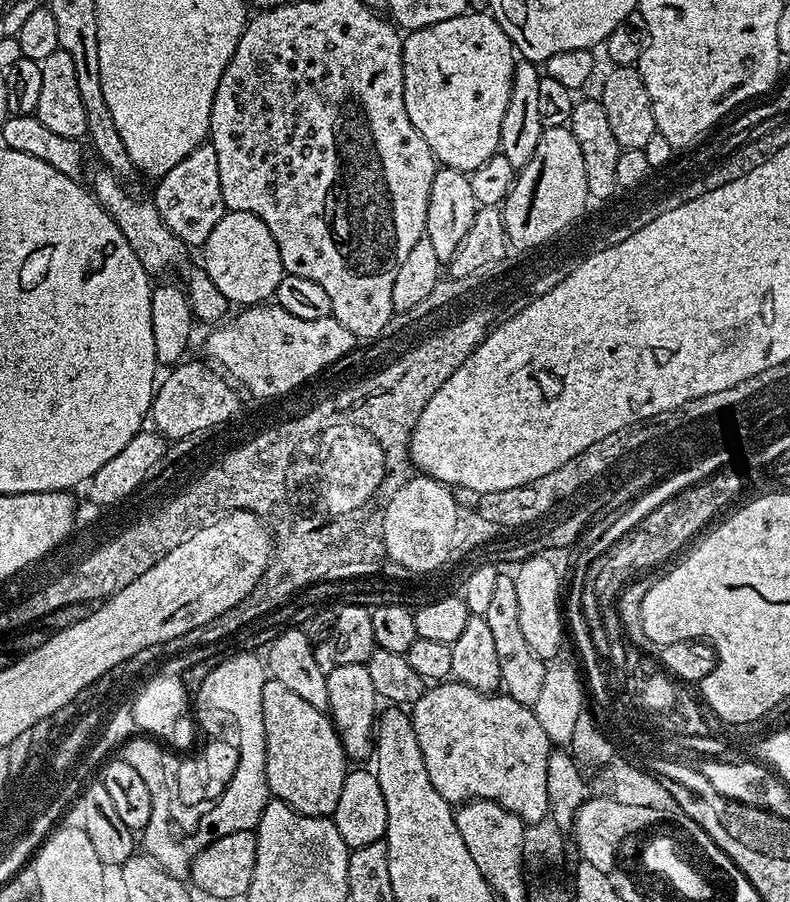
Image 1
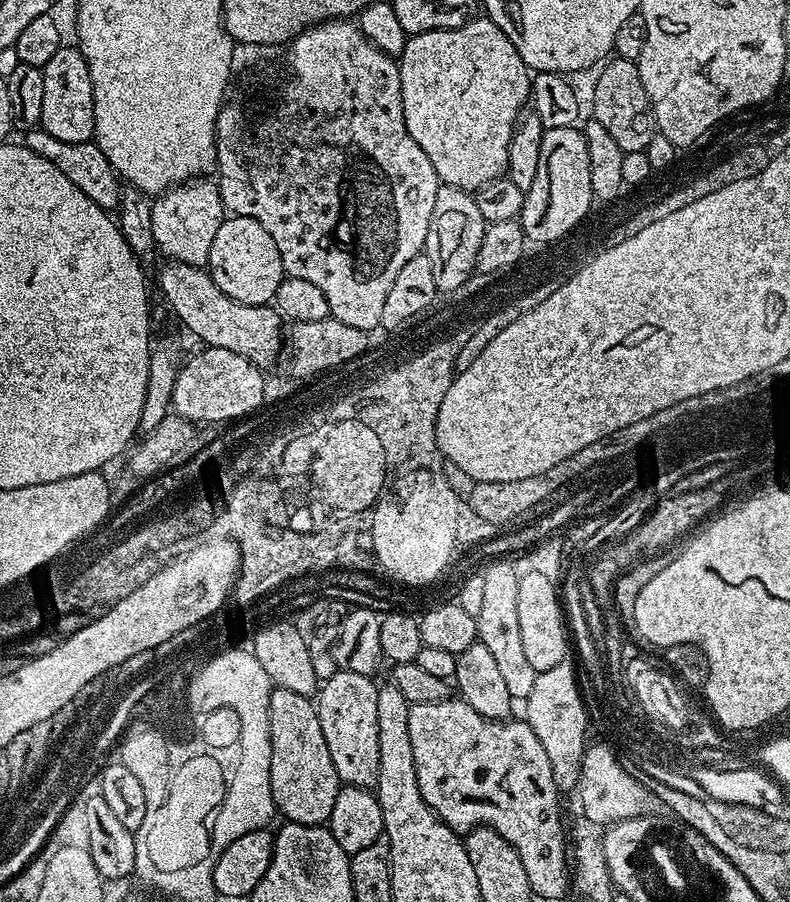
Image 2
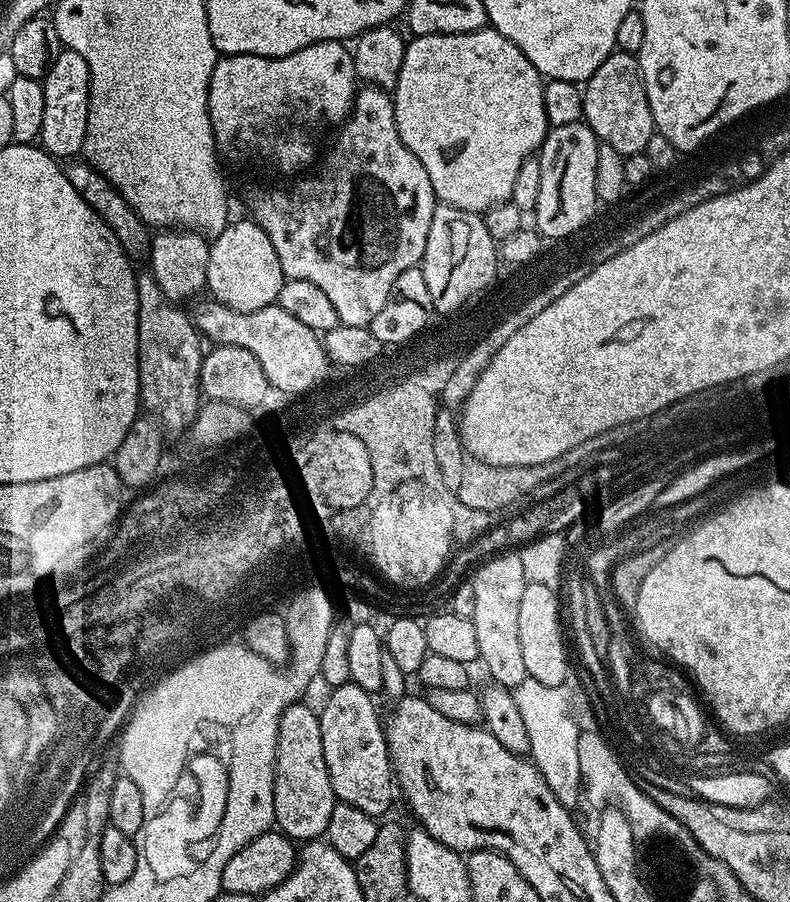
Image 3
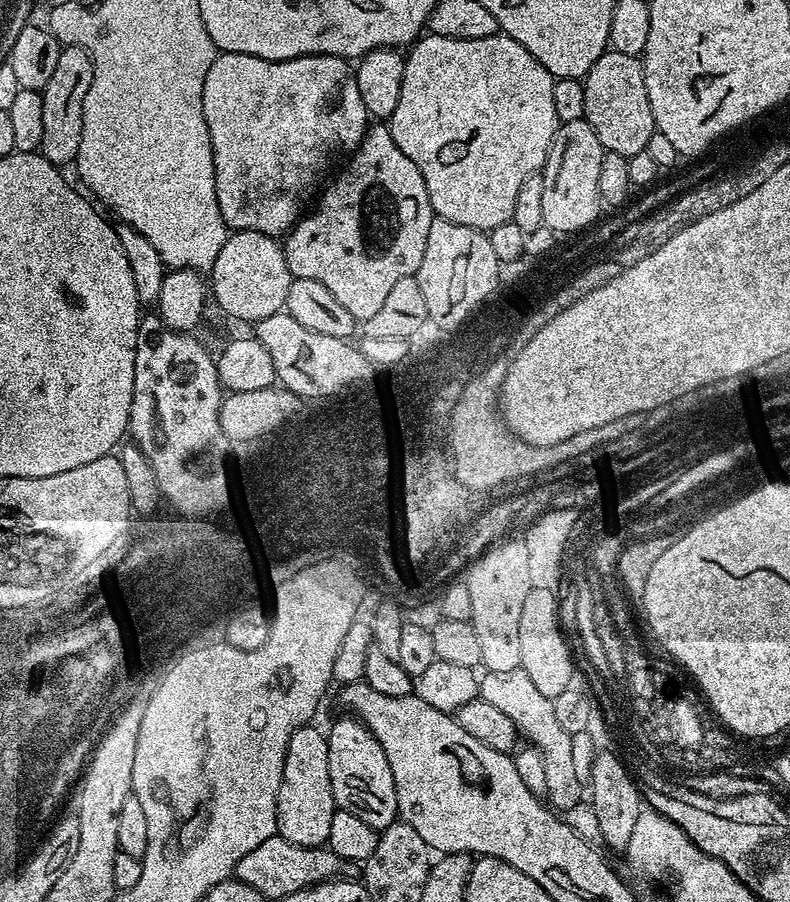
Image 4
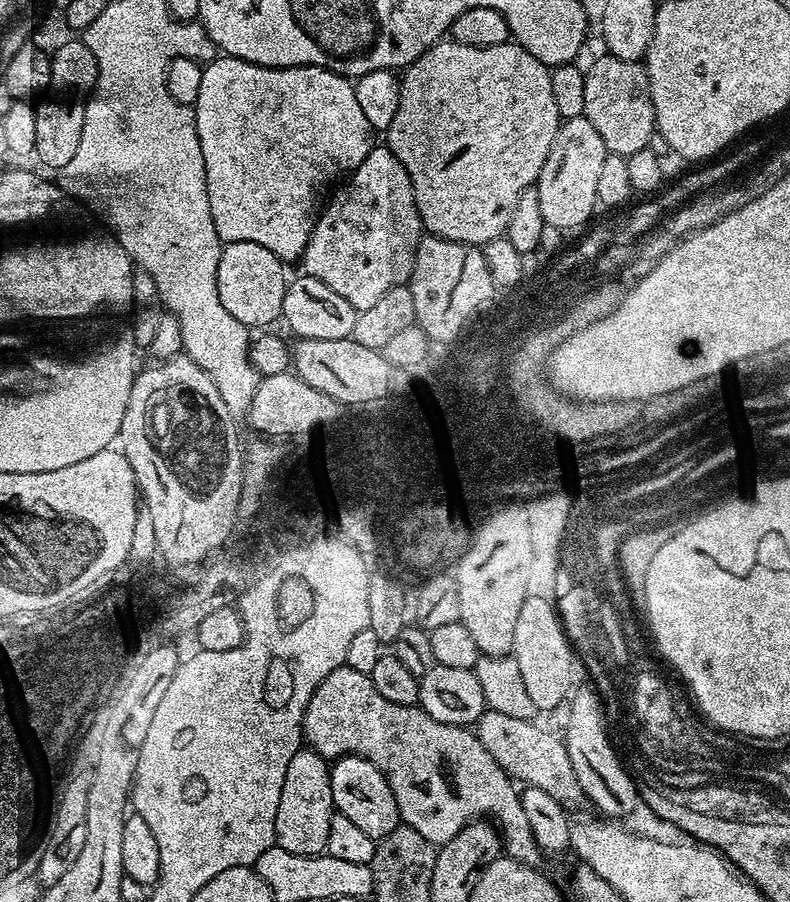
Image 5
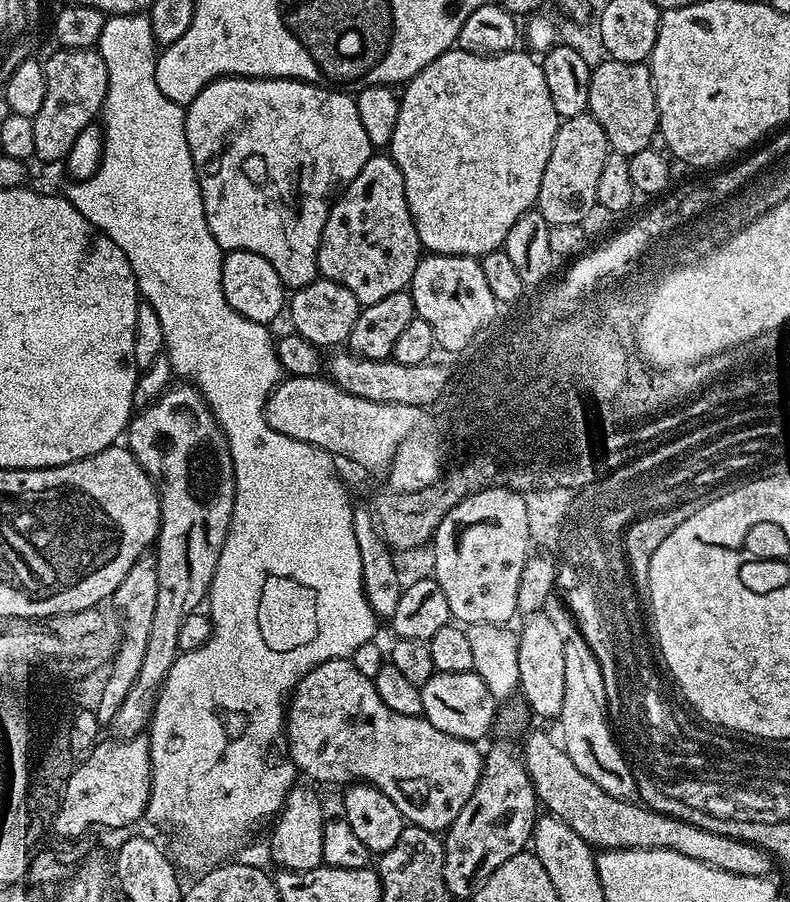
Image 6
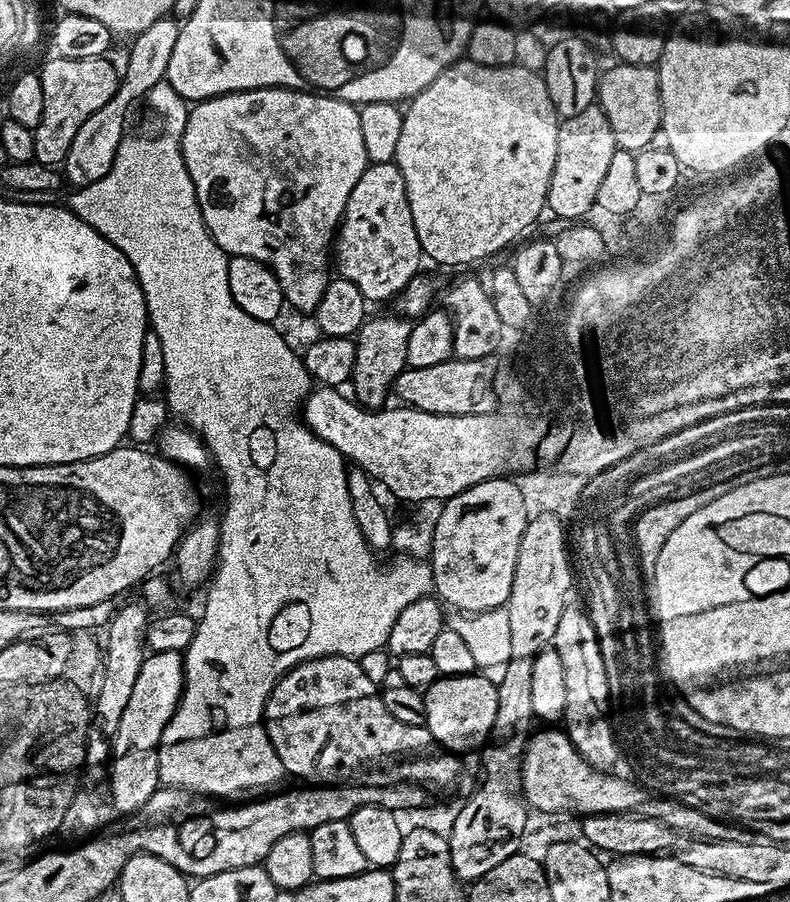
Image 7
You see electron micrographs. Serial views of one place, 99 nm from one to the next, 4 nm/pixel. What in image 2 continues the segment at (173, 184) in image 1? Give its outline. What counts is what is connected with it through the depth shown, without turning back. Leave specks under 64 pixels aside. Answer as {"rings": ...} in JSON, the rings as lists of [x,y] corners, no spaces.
{"rings":[[[197,178],[185,180],[159,193],[152,200],[150,230],[154,230],[154,242],[159,255],[178,264],[192,264],[204,268],[210,258],[210,246],[214,246],[214,234],[226,219],[226,209],[220,200],[220,185],[215,179]]]}

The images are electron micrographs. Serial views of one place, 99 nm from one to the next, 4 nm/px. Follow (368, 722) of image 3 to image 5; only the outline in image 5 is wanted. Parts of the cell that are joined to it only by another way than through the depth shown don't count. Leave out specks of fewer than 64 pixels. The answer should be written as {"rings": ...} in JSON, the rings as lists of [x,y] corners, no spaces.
{"rings":[[[341,756],[330,768],[332,774],[332,803],[335,811],[346,814],[350,822],[354,822],[370,838],[377,842],[389,836],[395,828],[399,828],[402,821],[398,802],[394,802],[394,790],[390,790],[390,782],[370,762],[361,756]]]}

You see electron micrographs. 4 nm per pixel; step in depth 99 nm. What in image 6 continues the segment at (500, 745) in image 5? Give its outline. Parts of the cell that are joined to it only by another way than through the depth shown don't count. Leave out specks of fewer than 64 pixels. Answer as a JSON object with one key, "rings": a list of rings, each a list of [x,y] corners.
{"rings":[[[532,730],[523,737],[522,755],[537,801],[543,807],[545,804],[548,807],[545,809],[551,815],[566,822],[566,826],[570,826],[570,830],[574,830],[578,838],[591,844],[593,849],[670,850],[686,854],[689,861],[702,862],[711,868],[743,876],[768,876],[771,868],[774,868],[772,855],[750,842],[726,838],[726,834],[714,834],[714,830],[706,830],[673,816],[658,814],[631,799],[619,800],[606,794],[602,786],[594,786],[594,782],[590,782],[590,778],[586,778],[586,774],[582,774],[582,770],[578,770],[574,762],[570,762],[564,747],[557,741],[555,744],[544,732]]]}

